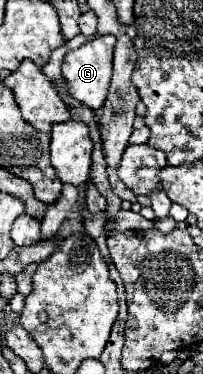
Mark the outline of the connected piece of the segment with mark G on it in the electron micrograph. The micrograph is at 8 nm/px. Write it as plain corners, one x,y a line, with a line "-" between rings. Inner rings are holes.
97,36
93,42
83,44
77,50
71,50
63,58
61,74
67,82
69,94
79,100
81,104
89,106
91,110
97,110
103,106
107,90
109,90
109,80
111,80
111,68
113,68
113,48
115,48
115,38
113,36

